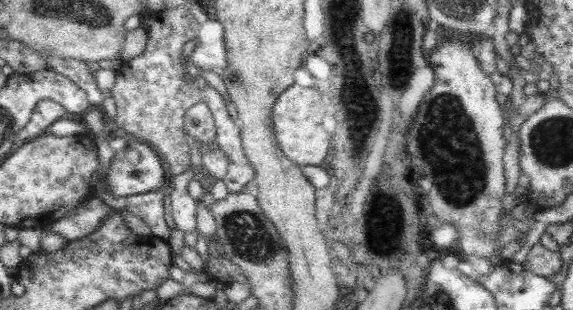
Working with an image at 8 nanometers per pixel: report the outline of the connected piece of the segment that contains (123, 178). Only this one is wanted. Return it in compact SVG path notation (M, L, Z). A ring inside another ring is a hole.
M141 140L131 142L125 149L115 151L113 160L109 164L105 172L105 184L107 184L107 192L111 196L129 196L137 193L149 191L167 190L169 180L165 178L165 170L163 168L162 158L157 154L154 148L149 147ZM134 148L139 152L139 162L137 164L130 163L126 158L128 149Z

